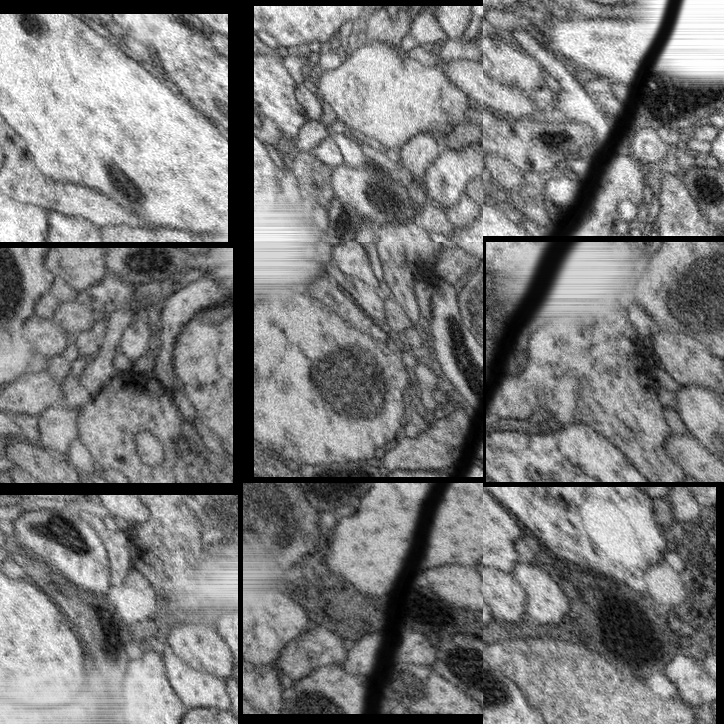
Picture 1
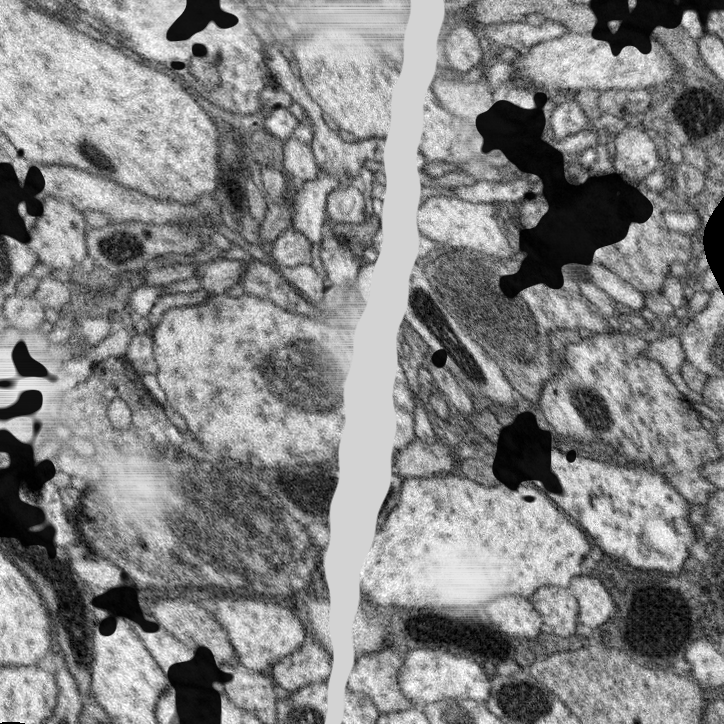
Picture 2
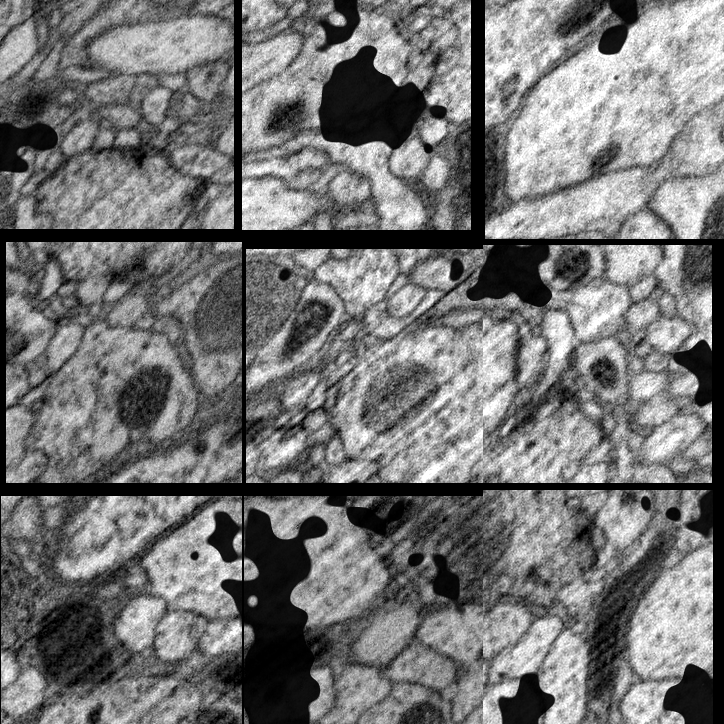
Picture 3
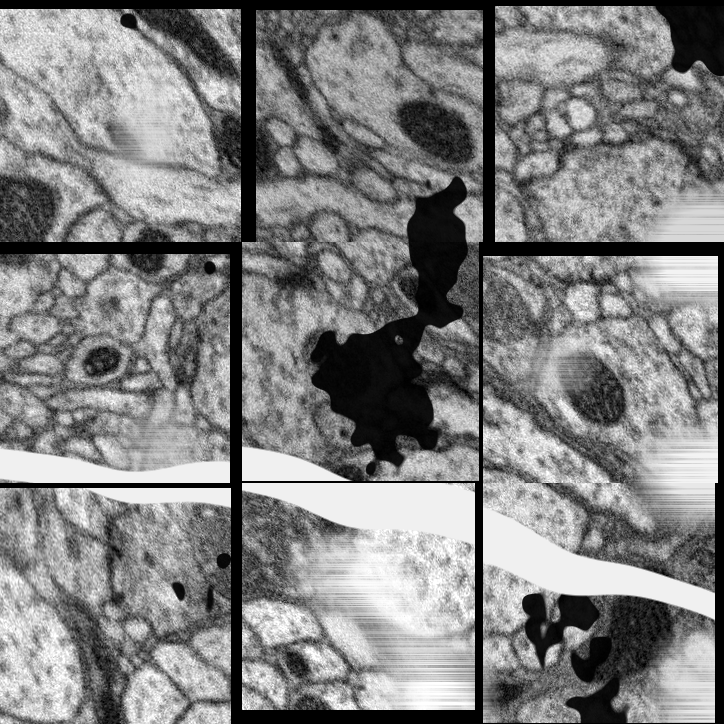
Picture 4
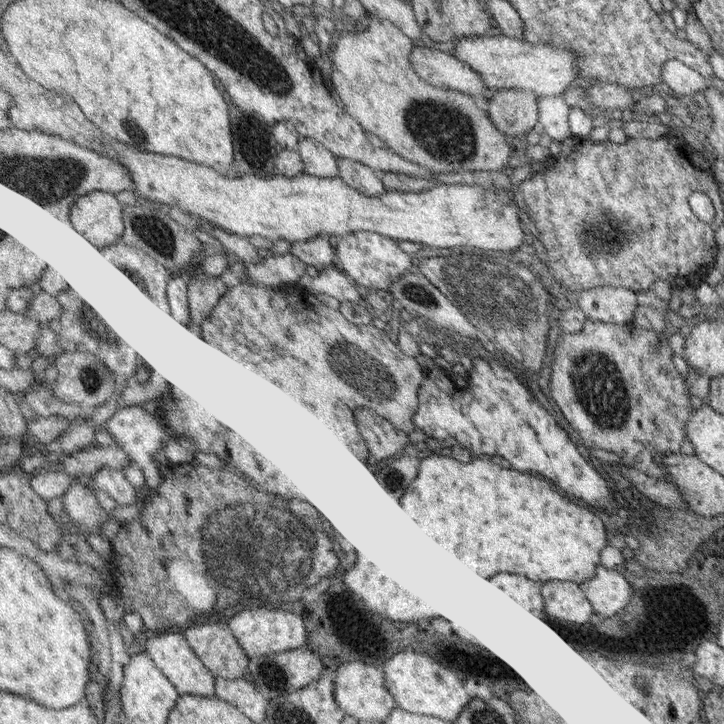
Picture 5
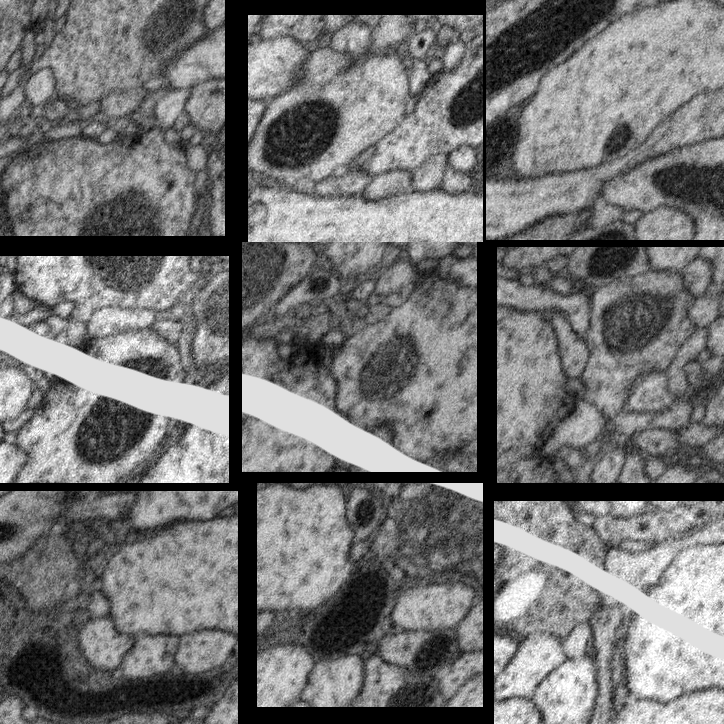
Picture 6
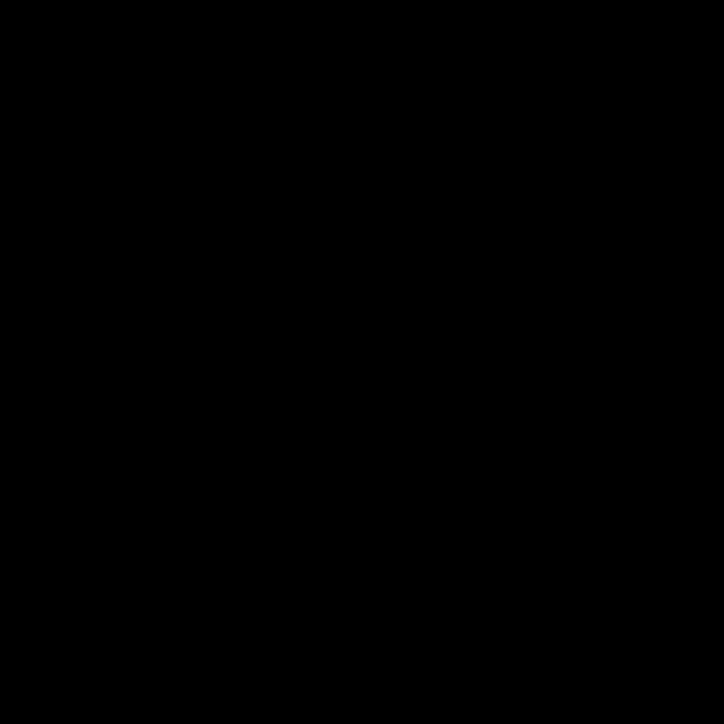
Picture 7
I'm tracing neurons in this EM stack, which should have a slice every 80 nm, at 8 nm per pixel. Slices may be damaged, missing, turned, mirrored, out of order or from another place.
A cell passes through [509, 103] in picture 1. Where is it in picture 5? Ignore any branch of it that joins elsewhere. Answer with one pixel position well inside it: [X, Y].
[442, 69]

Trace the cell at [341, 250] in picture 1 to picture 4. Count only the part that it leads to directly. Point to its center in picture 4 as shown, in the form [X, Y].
[293, 243]

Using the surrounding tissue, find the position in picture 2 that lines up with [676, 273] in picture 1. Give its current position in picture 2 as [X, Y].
[723, 315]

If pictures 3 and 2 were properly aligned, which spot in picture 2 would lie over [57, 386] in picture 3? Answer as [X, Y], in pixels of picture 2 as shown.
[678, 403]

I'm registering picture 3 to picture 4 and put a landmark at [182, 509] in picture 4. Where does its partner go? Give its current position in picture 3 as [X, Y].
[511, 494]

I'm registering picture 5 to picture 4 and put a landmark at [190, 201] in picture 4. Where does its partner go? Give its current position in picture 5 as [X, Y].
[197, 197]

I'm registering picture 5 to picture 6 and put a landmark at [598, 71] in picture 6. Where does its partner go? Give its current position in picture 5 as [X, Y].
[154, 63]

